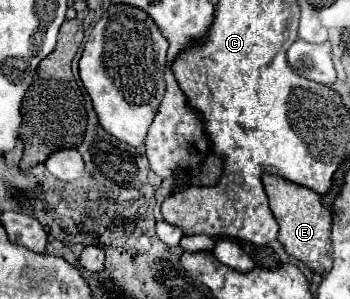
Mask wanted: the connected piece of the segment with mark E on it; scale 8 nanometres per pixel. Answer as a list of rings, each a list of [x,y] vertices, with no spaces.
[[[264,175],[264,189],[270,199],[270,209],[278,221],[278,241],[286,249],[286,253],[304,265],[308,265],[314,273],[326,275],[332,269],[332,241],[330,241],[330,227],[332,217],[330,211],[322,207],[320,195],[312,189],[302,185],[290,183],[276,175]]]

